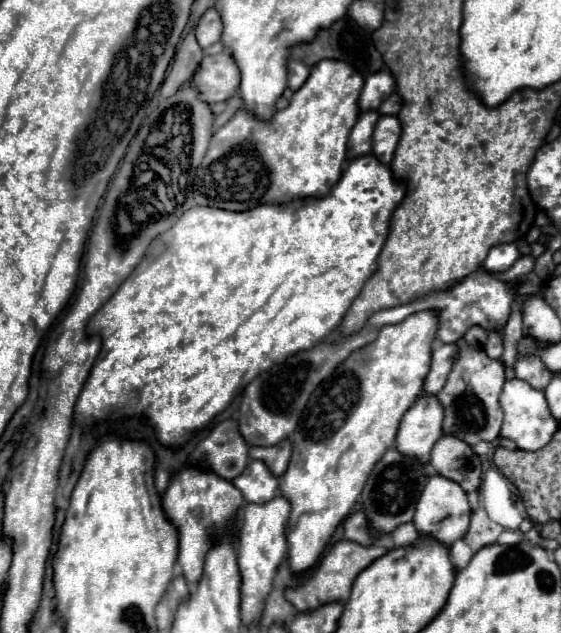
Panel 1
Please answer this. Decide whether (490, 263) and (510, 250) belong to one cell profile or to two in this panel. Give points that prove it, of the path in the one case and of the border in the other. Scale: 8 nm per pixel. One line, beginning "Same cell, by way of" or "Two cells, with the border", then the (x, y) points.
Same cell, by way of (504, 259)

